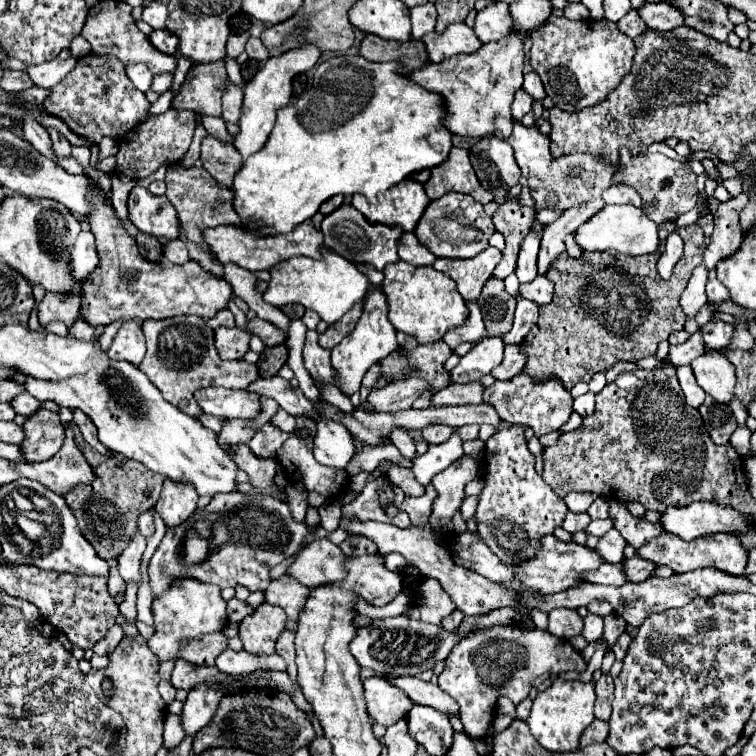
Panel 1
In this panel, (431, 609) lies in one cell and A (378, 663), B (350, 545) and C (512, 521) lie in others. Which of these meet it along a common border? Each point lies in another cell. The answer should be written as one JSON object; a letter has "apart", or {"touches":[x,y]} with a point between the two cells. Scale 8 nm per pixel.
{"A":{"touches":[427,622]},"B":"apart","C":"apart"}

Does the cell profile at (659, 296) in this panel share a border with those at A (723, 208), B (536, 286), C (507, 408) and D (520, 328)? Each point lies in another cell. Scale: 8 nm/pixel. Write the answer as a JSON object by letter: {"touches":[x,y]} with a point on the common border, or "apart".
{"A":{"touches":[702,253]},"B":{"touches":[553,292]},"C":{"touches":[546,379]},"D":{"touches":[532,327]}}

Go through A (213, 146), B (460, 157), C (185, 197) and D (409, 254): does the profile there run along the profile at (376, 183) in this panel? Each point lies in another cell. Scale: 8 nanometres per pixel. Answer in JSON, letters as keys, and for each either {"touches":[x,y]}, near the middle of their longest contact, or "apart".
{"A":{"touches":[235,173]},"B":{"touches":[444,159]},"C":{"touches":[233,207]},"D":"apart"}

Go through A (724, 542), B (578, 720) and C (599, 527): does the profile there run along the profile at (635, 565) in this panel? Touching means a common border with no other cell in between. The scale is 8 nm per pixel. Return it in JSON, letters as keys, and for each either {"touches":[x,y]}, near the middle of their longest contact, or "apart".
{"A":{"touches":[646,559]},"B":"apart","C":"apart"}

